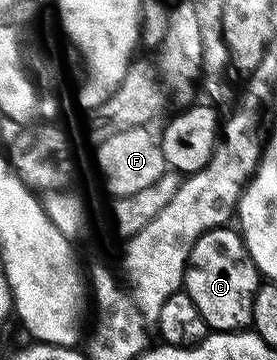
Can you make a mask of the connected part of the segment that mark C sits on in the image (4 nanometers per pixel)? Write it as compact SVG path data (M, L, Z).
M223 225L201 235L192 245L182 278L182 287L192 297L192 305L200 309L200 317L214 333L241 331L251 326L252 305L260 286L260 272L250 259L245 241L237 230L230 229Z

